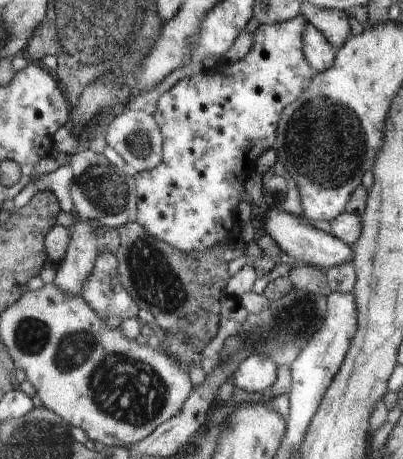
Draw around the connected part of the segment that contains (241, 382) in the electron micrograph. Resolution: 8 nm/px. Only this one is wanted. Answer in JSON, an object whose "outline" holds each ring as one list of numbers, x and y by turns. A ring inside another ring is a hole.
{"outline":[[255,353,245,358,236,369,232,383,247,393,264,393,276,382,276,365,268,353]]}

